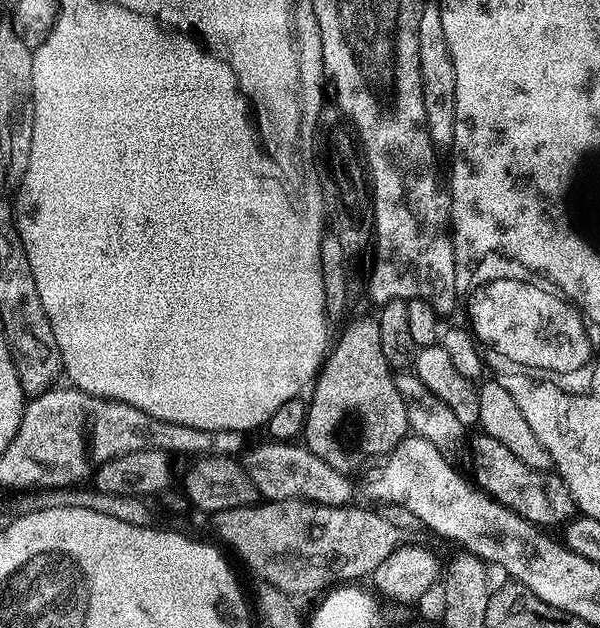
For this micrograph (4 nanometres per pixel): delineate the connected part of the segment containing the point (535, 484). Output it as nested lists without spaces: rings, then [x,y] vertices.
[[[477,433],[473,439],[473,463],[477,466],[477,475],[486,483],[488,494],[512,507],[517,514],[528,519],[530,523],[546,525],[558,523],[564,525],[578,514],[577,503],[571,497],[571,489],[552,470],[535,471],[523,465],[507,445],[495,441],[495,437]]]

